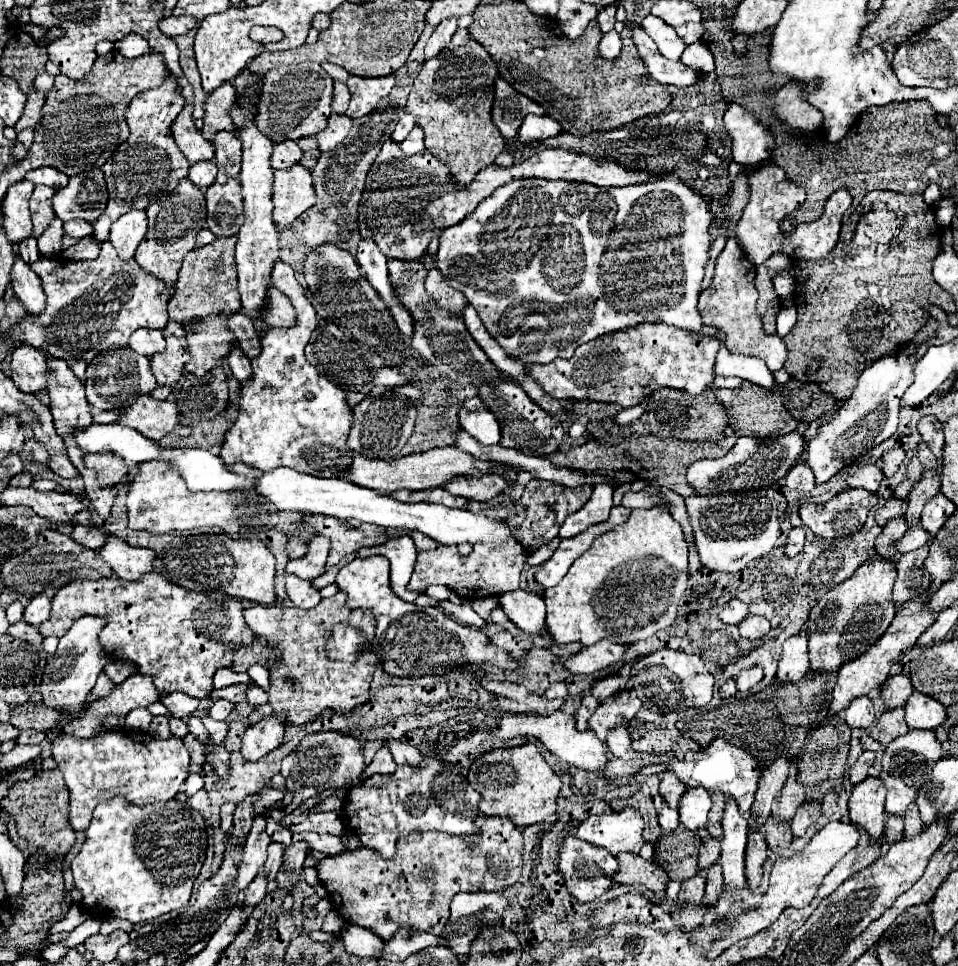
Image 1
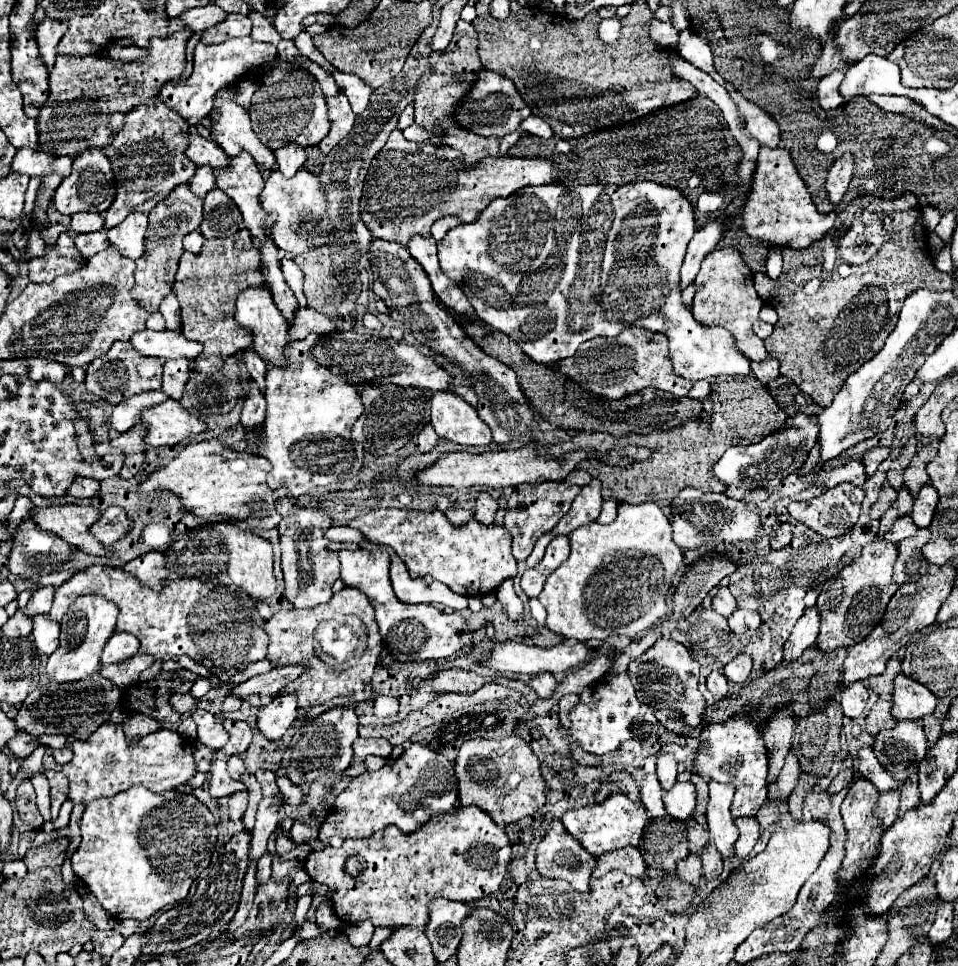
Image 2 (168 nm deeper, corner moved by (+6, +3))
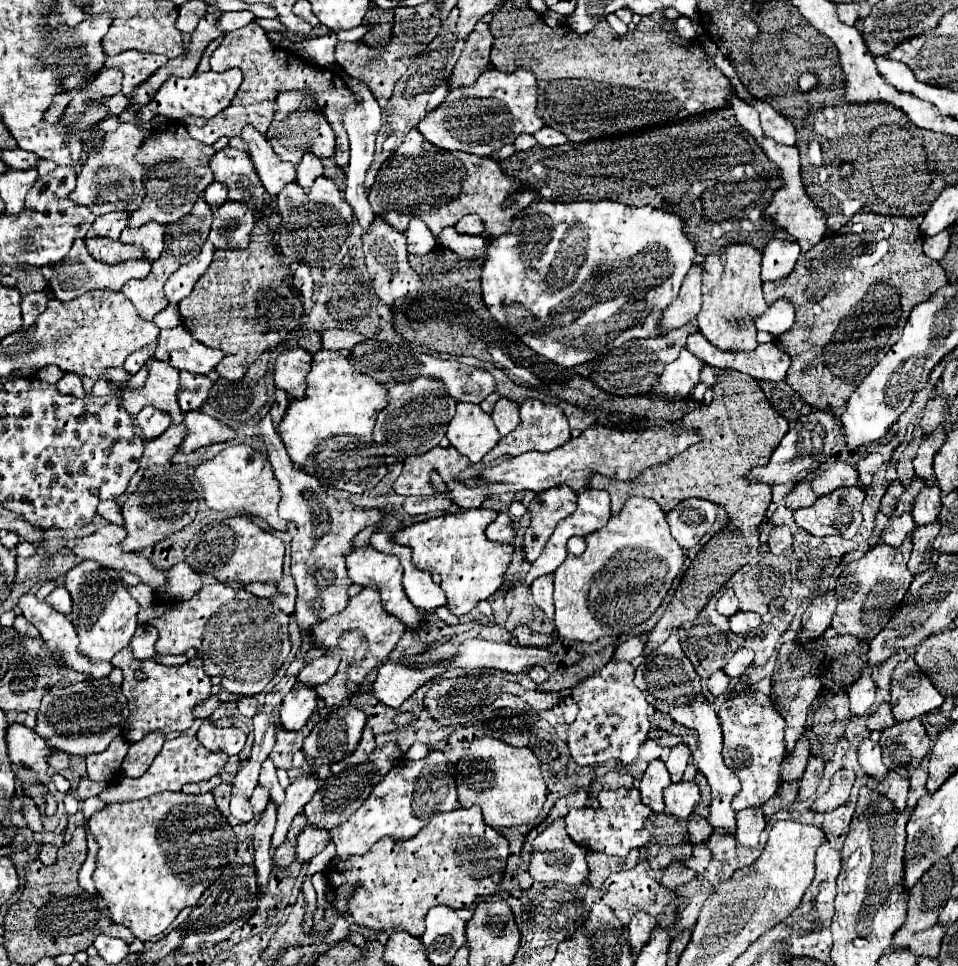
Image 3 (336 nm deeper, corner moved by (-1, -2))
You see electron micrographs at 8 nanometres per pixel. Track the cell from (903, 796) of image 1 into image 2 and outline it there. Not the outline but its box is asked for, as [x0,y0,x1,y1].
[857,747,899,793]

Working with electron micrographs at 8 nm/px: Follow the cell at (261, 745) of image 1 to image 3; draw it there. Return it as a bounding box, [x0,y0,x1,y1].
[280,684,318,732]

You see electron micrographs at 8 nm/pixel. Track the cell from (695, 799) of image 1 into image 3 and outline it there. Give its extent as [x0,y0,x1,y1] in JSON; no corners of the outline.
[664,782,700,818]

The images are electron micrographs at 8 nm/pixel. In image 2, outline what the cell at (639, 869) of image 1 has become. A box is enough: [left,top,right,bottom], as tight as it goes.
[593,847,645,879]

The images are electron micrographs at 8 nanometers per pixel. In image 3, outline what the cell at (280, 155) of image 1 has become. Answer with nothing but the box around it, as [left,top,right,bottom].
[296,152,324,188]

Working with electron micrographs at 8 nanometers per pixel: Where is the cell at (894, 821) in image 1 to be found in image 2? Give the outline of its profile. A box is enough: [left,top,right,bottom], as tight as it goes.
[875,789,899,827]

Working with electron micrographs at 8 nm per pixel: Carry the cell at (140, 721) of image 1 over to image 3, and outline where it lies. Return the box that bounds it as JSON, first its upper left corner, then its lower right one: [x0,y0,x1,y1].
[122,730,166,778]

